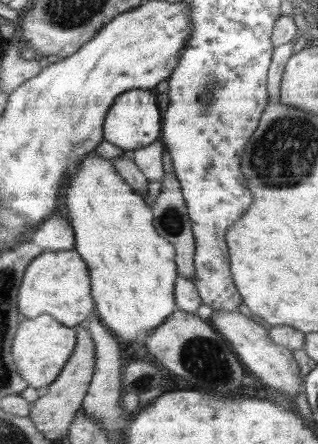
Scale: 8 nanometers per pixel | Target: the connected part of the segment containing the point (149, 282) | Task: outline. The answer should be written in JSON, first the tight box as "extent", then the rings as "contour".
{"extent":[64,151,179,346],"contour":[[[95,151],[80,165],[76,172],[70,174],[64,194],[64,208],[68,208],[68,219],[74,229],[74,250],[86,265],[91,280],[91,295],[100,320],[122,343],[132,346],[138,336],[158,328],[174,310],[174,284],[179,274],[176,268],[174,245],[162,238],[153,225],[152,208],[137,195],[114,170],[109,160],[96,155]]]}

